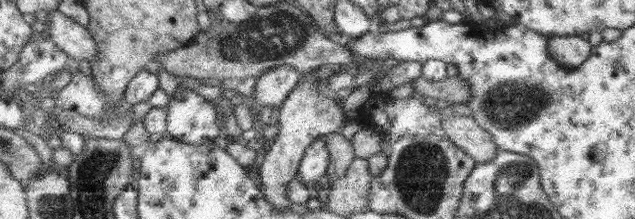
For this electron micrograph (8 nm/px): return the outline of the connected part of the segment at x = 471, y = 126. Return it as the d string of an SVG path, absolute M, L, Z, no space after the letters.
M448 111L441 120L445 137L455 146L463 149L476 163L495 160L500 148L493 141L493 135L485 131L471 116L459 115Z

